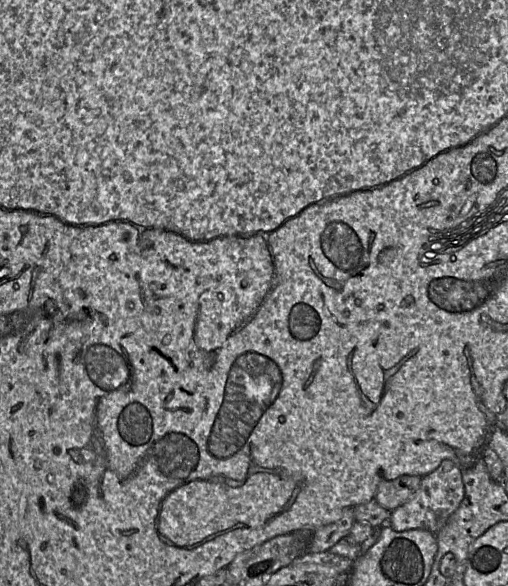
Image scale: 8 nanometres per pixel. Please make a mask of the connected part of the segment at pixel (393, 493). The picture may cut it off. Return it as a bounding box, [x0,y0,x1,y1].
[374,475,423,511]

